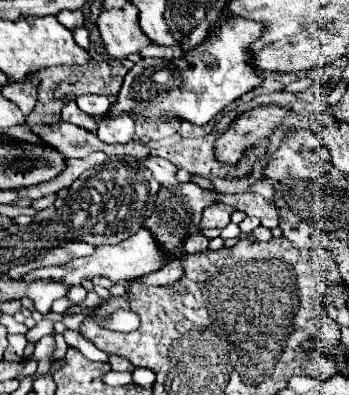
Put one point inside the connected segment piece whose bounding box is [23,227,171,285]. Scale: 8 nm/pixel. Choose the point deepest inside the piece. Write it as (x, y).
(138, 255)

